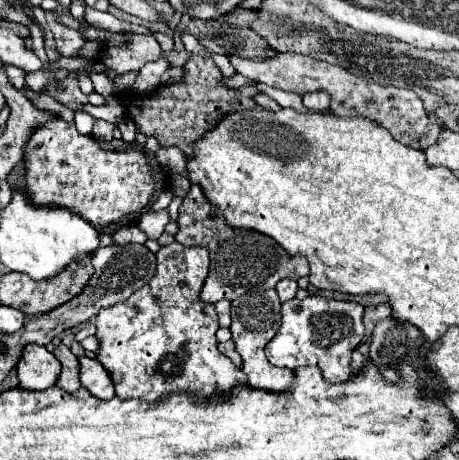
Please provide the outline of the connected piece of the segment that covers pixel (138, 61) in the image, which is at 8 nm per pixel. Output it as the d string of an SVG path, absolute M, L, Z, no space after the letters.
M132 35L126 47L108 47L108 55L100 61L112 69L110 79L114 79L114 75L140 71L148 61L156 61L160 57L162 47L152 35Z

